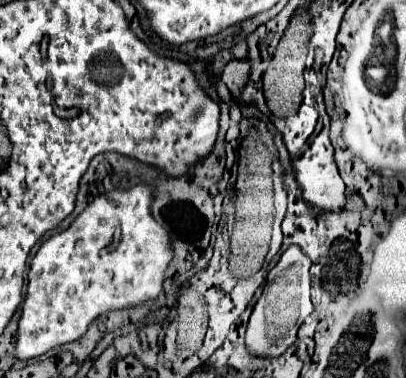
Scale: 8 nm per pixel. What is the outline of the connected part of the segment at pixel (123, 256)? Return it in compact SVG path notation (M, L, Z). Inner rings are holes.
M135 186L131 190L115 190L107 196L97 196L77 216L77 220L63 232L51 236L41 244L29 270L27 298L23 302L23 314L19 320L17 334L17 360L29 360L45 354L47 350L79 340L87 326L109 310L127 308L155 298L163 286L163 272L171 262L171 246L167 242L167 232L155 222L149 212L151 188Z

